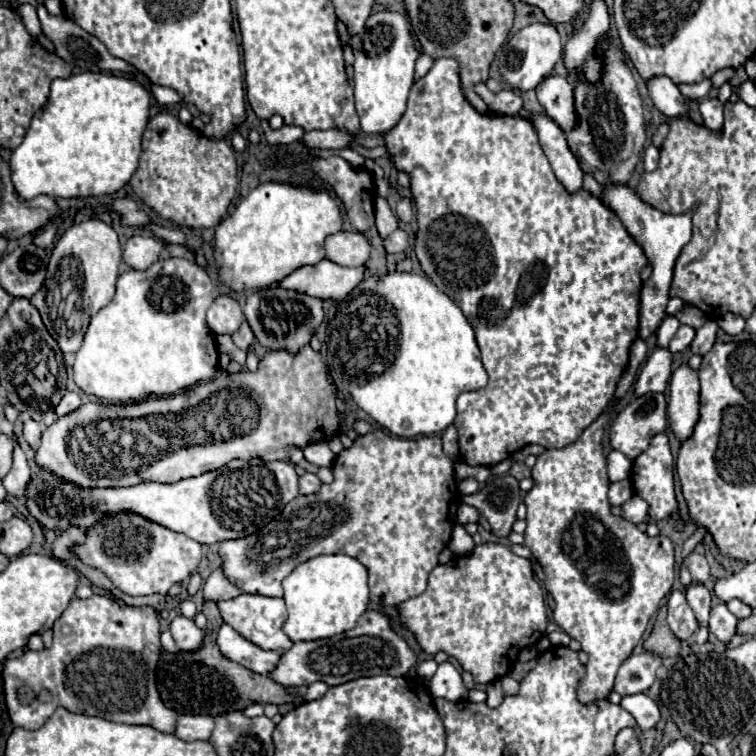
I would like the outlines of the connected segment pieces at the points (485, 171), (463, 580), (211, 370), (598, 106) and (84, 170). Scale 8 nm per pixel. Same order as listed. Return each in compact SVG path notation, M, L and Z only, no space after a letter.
M438 59L426 77L414 82L408 99L408 109L400 123L386 133L386 147L392 155L394 165L400 171L410 173L410 189L418 207L418 231L416 231L416 257L420 261L422 271L434 281L434 285L446 293L466 315L468 323L474 327L478 347L482 351L482 363L488 371L488 385L476 391L464 391L458 397L458 413L454 419L454 427L458 431L460 459L466 465L482 465L492 467L504 459L508 459L518 449L538 443L546 449L562 449L574 443L580 433L596 421L596 417L610 403L610 397L616 391L616 383L620 381L626 365L628 351L634 339L638 337L638 311L640 311L640 289L642 279L640 271L648 263L644 249L634 241L634 237L626 231L618 215L606 207L598 197L580 189L576 193L568 193L564 185L556 179L540 143L532 123L524 117L510 115L488 115L478 113L464 97L458 77L458 63L454 59Z
M482 543L472 549L468 555L456 555L450 563L438 565L428 577L428 587L422 595L412 597L398 605L400 623L414 633L418 645L436 655L444 651L450 657L456 657L464 671L472 673L474 683L494 683L502 679L516 663L518 653L524 647L536 645L546 635L546 607L542 589L534 577L532 565L528 559L514 555L506 545L500 543Z
M170 257L164 261L156 261L146 271L130 269L122 273L116 283L114 299L92 317L84 335L84 343L76 353L76 385L88 395L128 405L148 399L150 395L176 395L180 391L186 391L188 387L194 387L196 383L214 379L218 371L218 349L214 343L214 335L212 331L208 331L206 325L206 311L216 297L218 291L206 271L186 259Z
M602 39L600 51L606 63L604 77L598 85L590 85L574 75L574 99L580 123L574 131L568 131L566 137L582 171L594 175L600 185L626 183L640 159L646 141L642 101L636 89L636 81L626 67L622 51L614 47L608 39Z
M84 71L66 79L56 79L42 111L32 117L24 141L12 149L10 171L12 181L22 199L38 195L50 197L100 197L122 189L134 175L140 159L140 141L148 123L150 93L134 79L116 77L110 73Z

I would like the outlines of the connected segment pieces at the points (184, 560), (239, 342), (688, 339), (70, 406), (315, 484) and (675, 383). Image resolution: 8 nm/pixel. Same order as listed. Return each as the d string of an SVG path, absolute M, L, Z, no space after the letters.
M120 511L114 515L104 515L100 521L88 527L86 541L82 545L74 545L72 553L84 565L100 569L116 589L136 597L154 593L166 595L174 583L188 579L202 559L202 545L138 513Z
M244 321L242 325L240 325L240 329L232 335L232 341L234 341L234 345L238 347L238 349L242 349L242 351L248 351L248 347L252 345L252 341L254 341L254 335L252 335L252 329L248 327L248 323Z
M680 325L680 329L676 331L674 339L670 341L670 351L676 353L676 351L686 349L686 347L692 343L694 337L696 337L696 331L694 331L692 327L688 327L688 325Z
M66 391L64 393L64 397L62 397L62 401L56 405L56 415L66 415L68 411L74 411L76 407L80 407L82 405L82 399L78 397L78 393L72 393L72 391Z
M304 473L298 481L298 489L302 495L310 495L310 493L316 493L320 489L320 479L316 479L314 473Z
M688 365L678 367L670 379L668 421L678 441L686 441L700 417L700 383L698 373Z

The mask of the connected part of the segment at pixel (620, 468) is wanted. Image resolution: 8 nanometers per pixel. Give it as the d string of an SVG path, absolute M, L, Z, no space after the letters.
M610 451L610 455L608 455L608 479L612 483L628 479L630 467L632 467L632 461L626 455L622 455L620 451Z

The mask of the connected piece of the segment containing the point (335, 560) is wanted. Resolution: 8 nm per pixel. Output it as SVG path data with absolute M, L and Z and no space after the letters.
M318 555L316 559L308 559L308 563L302 563L292 571L284 581L284 601L288 607L288 621L284 623L284 633L296 643L296 641L314 641L314 639L326 639L340 635L348 629L352 629L358 621L358 617L368 609L368 569L354 557L348 555Z

